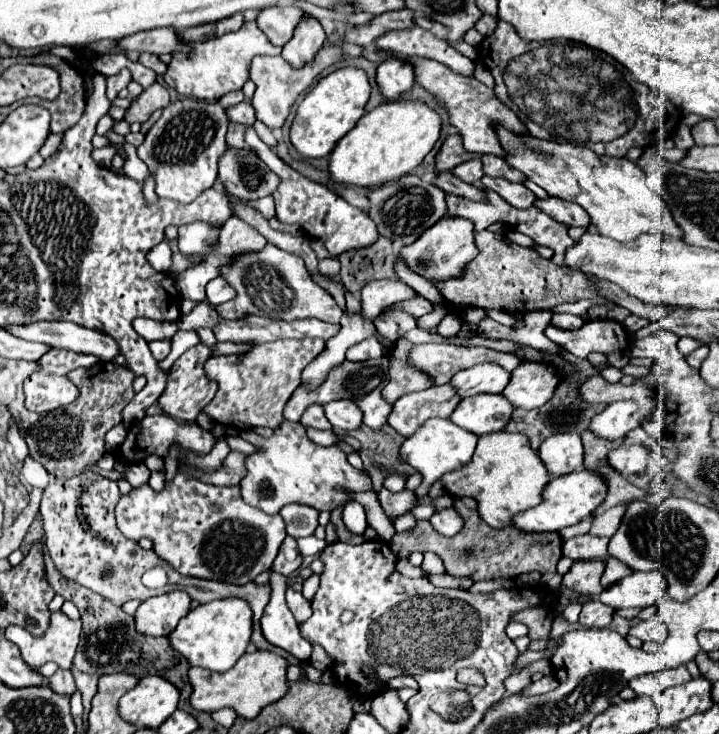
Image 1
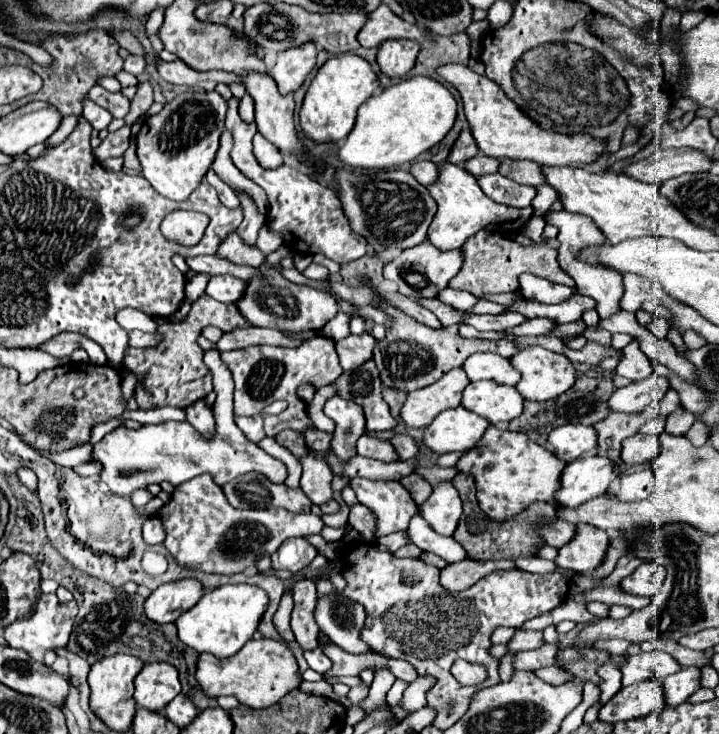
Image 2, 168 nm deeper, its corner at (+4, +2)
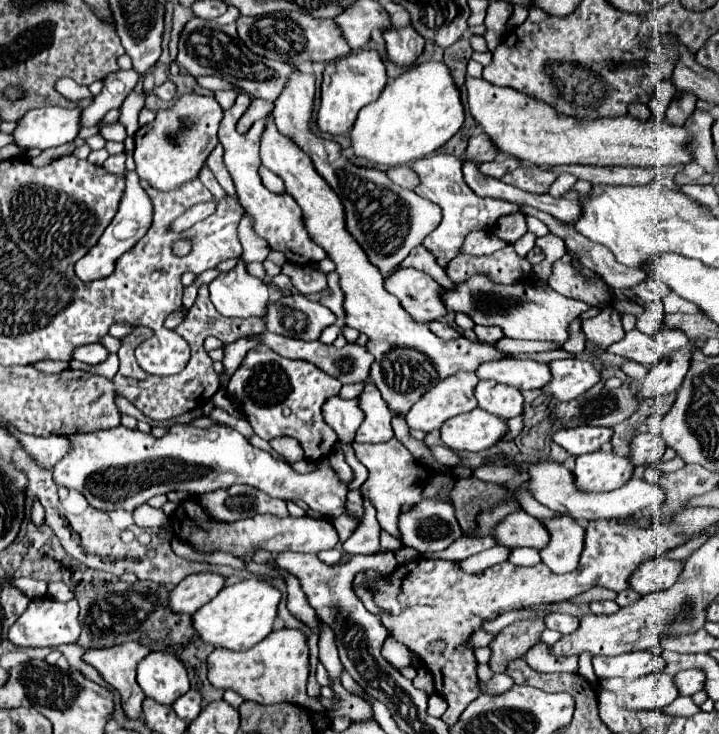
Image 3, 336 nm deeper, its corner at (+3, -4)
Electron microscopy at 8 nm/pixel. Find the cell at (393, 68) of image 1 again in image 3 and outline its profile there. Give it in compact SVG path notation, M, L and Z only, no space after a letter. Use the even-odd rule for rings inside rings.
M413 26L407 28L391 28L383 32L385 46L387 46L387 56L395 66L401 68L411 68L415 60L423 52L423 38L415 32Z

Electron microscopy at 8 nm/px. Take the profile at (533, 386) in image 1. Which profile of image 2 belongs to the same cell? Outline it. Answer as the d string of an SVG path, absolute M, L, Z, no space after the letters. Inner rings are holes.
M540 346L518 352L512 364L522 372L522 380L516 388L526 400L552 400L570 390L576 382L574 364L564 354Z

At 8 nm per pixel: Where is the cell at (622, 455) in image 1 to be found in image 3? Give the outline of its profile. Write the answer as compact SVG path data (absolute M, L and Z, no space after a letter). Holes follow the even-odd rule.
M639 434L633 438L631 442L631 452L629 452L629 460L633 466L649 466L649 464L657 464L661 462L663 454L665 454L665 442L657 436L651 434Z

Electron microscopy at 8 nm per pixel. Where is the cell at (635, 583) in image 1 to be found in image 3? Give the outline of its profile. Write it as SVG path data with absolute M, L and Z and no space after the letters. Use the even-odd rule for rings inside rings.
M667 558L647 560L631 574L629 588L641 596L667 590L677 580L679 570L681 570L681 562L673 562Z

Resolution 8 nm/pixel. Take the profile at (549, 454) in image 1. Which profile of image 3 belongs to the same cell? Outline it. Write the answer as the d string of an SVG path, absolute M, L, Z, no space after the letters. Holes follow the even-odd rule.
M577 426L571 430L559 430L553 436L553 442L565 448L571 456L589 454L607 446L611 438L611 428L595 428L595 426Z

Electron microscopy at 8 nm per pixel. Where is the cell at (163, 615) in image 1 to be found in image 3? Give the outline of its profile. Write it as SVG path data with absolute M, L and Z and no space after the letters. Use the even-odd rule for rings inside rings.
M213 572L191 574L171 590L167 608L177 614L195 614L203 604L215 598L223 586L225 578L219 574Z

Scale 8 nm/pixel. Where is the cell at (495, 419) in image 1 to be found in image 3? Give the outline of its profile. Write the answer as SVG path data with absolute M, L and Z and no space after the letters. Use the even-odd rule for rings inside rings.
M481 380L475 388L475 398L481 410L491 412L503 420L515 418L523 412L523 394L511 386Z

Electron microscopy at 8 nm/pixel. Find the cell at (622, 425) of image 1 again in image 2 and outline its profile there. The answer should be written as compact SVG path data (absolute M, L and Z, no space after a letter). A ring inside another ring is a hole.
M650 374L644 380L632 382L626 388L618 388L608 400L612 412L640 412L650 402L660 402L668 392L670 382L666 376Z

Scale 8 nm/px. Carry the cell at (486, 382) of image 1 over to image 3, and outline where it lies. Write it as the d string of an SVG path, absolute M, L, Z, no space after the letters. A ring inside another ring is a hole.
M503 358L483 362L475 374L479 380L495 380L499 384L507 384L519 390L533 390L541 388L551 380L551 372L547 364L521 360L521 358Z

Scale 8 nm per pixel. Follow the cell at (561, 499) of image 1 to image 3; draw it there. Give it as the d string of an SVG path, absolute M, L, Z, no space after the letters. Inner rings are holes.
M593 452L583 454L575 460L575 486L581 492L611 492L623 486L631 474L633 466L625 456L617 456L613 452Z

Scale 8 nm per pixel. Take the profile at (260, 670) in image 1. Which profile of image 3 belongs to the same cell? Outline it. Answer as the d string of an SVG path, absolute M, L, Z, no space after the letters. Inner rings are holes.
M275 630L263 642L255 644L247 652L231 654L231 650L219 650L215 648L207 656L209 666L209 682L213 688L219 690L233 690L241 694L245 700L257 702L257 704L279 704L279 702L295 702L299 706L309 706L315 712L325 712L325 706L311 698L307 694L307 674L309 674L309 662L307 662L307 642L305 634L299 630Z

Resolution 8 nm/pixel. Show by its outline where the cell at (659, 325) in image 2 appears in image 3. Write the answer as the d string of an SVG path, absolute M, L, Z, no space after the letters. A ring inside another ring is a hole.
M653 302L645 306L645 312L637 316L637 328L645 334L657 334L659 330L665 328L665 312L661 302Z

